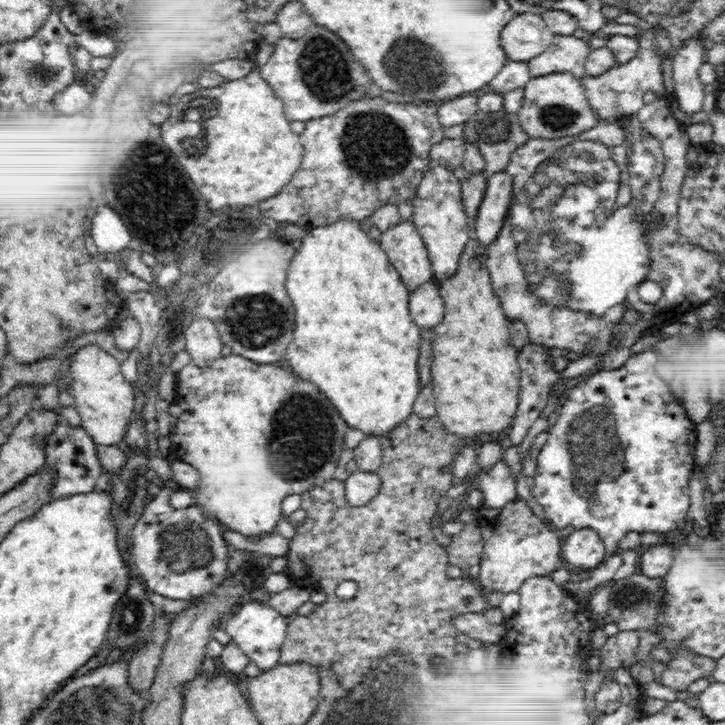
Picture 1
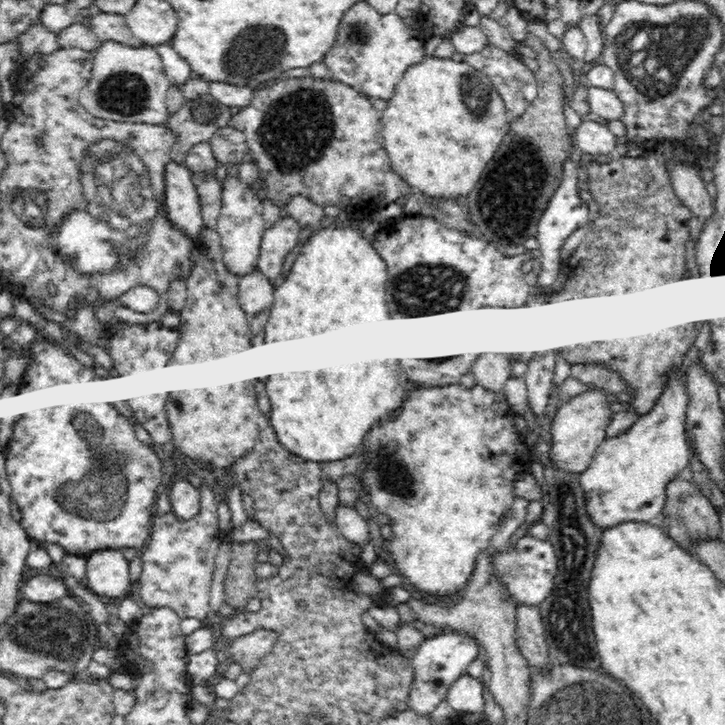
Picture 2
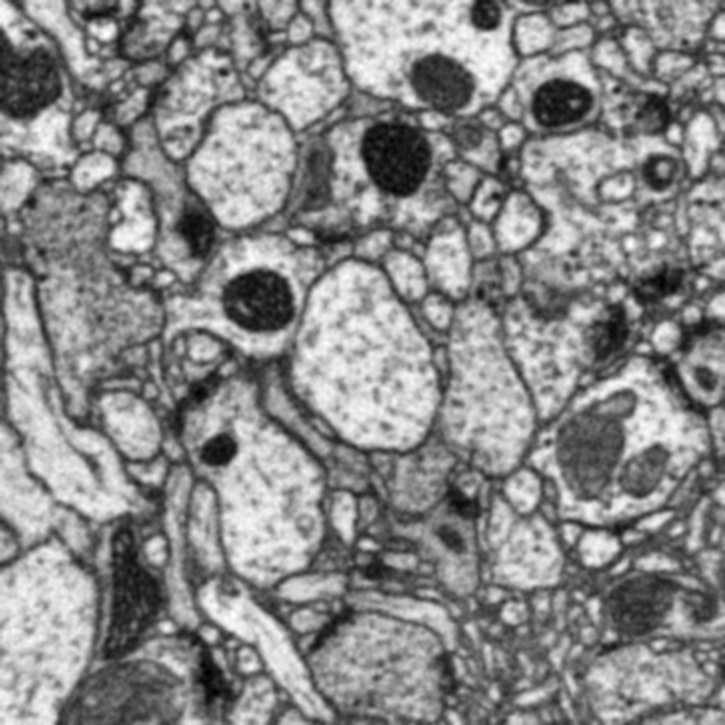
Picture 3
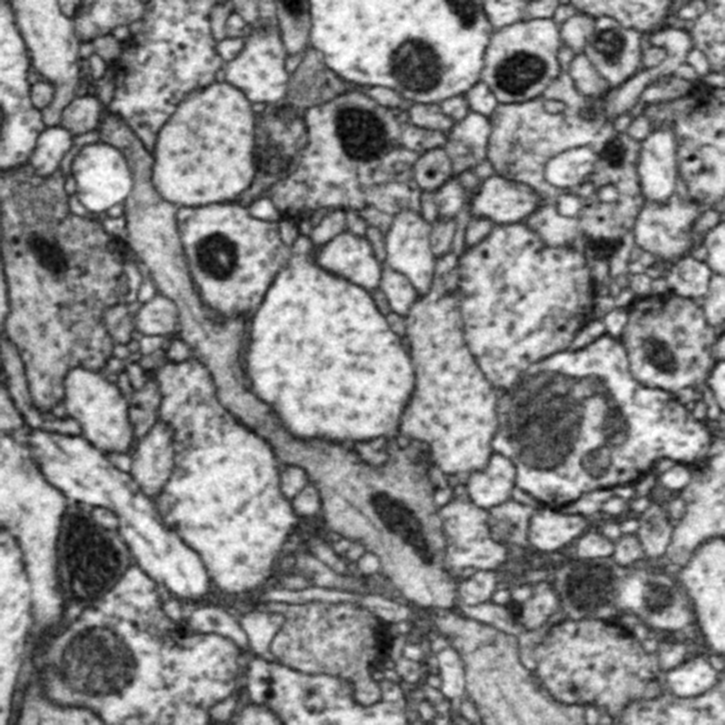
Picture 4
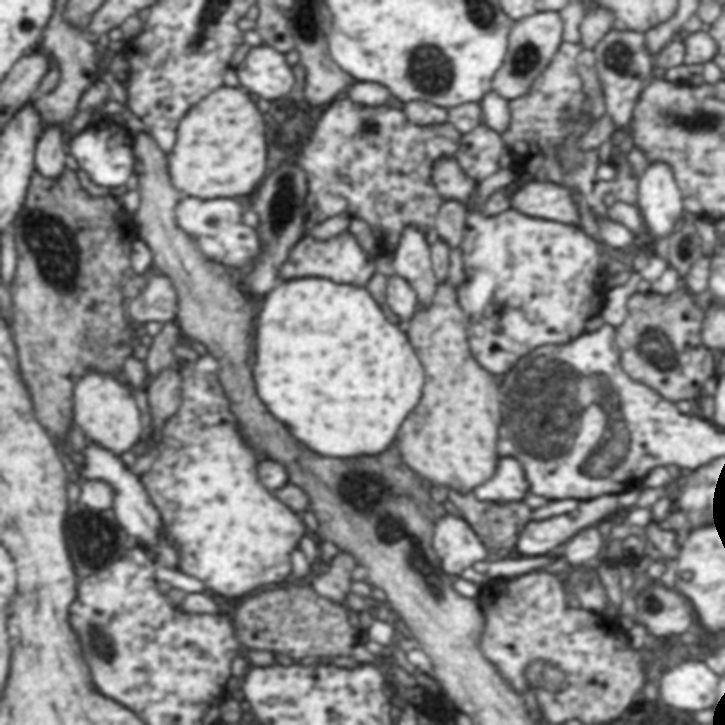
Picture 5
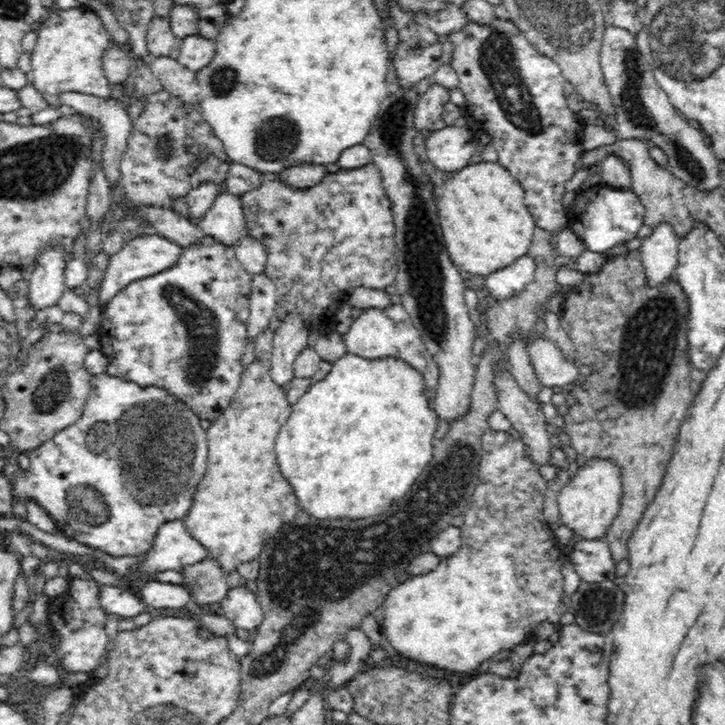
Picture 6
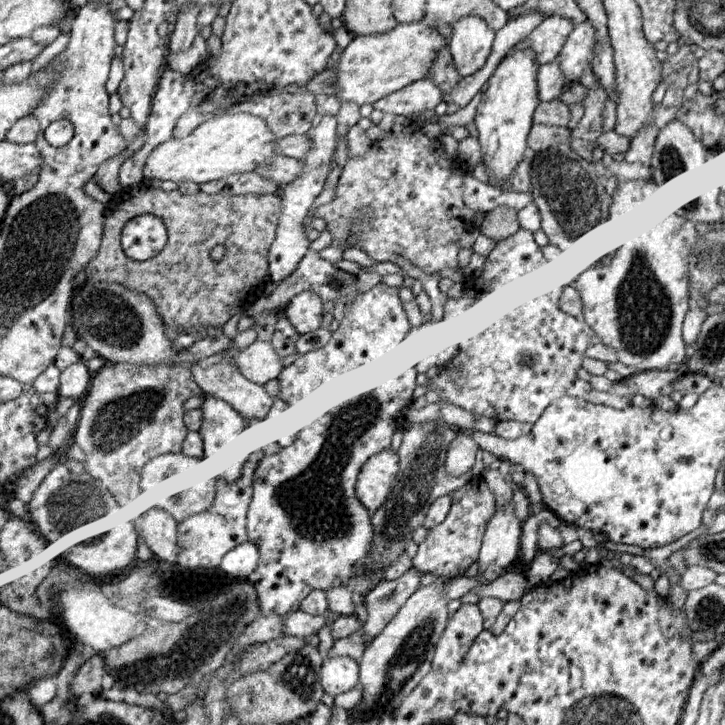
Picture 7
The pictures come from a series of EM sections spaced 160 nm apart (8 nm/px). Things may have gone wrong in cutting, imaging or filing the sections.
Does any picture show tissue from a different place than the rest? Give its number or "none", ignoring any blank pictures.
7

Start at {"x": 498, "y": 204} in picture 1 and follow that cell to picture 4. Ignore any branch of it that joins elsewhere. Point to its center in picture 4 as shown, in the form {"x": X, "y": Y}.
{"x": 499, "y": 200}

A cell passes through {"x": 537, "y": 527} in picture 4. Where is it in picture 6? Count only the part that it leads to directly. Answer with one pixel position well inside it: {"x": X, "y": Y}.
{"x": 162, "y": 596}

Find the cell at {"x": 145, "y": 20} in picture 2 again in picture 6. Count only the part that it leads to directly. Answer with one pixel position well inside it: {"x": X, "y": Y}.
{"x": 195, "y": 51}

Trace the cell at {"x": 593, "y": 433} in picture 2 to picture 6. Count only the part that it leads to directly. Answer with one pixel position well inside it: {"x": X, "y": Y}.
{"x": 589, "y": 504}

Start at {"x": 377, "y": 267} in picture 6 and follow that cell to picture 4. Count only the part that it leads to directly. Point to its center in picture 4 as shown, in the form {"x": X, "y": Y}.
{"x": 360, "y": 158}

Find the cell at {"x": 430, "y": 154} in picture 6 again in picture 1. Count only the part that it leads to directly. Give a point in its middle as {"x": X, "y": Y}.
{"x": 313, "y": 76}

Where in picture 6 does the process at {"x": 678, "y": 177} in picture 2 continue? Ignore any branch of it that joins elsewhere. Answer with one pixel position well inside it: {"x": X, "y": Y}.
{"x": 642, "y": 111}

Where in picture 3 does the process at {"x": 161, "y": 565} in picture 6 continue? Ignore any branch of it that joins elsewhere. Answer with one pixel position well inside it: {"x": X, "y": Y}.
{"x": 523, "y": 490}

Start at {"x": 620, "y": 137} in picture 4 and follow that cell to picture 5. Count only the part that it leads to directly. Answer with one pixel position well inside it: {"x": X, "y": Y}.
{"x": 544, "y": 130}

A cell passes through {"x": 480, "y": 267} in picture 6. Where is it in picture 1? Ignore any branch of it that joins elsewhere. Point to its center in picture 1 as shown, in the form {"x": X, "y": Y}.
{"x": 226, "y": 138}

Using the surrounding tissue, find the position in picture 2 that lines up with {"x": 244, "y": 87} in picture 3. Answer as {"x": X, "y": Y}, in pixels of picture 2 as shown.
{"x": 437, "y": 57}

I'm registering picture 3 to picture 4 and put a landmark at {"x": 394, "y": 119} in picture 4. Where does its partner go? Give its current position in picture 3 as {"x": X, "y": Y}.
{"x": 433, "y": 144}

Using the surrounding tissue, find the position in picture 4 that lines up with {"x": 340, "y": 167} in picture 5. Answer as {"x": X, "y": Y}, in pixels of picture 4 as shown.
{"x": 336, "y": 175}

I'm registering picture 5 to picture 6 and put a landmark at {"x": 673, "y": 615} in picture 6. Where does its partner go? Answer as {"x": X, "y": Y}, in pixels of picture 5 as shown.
{"x": 26, "y": 542}

